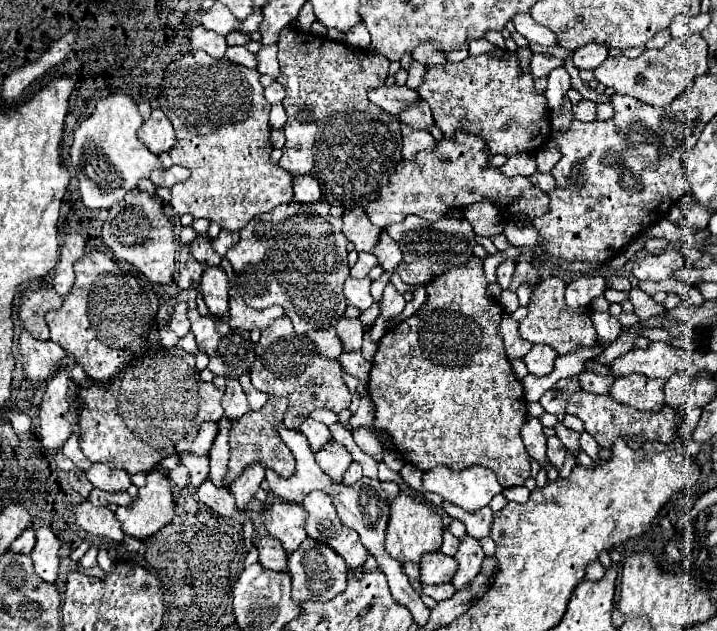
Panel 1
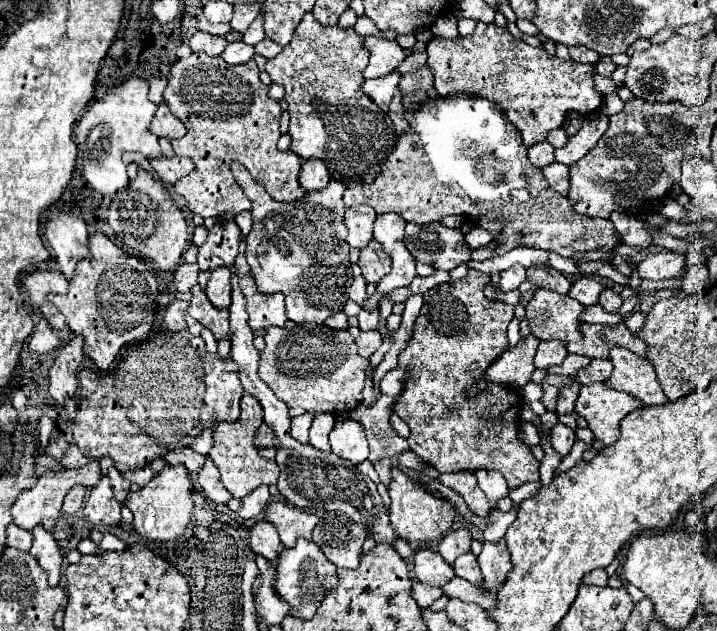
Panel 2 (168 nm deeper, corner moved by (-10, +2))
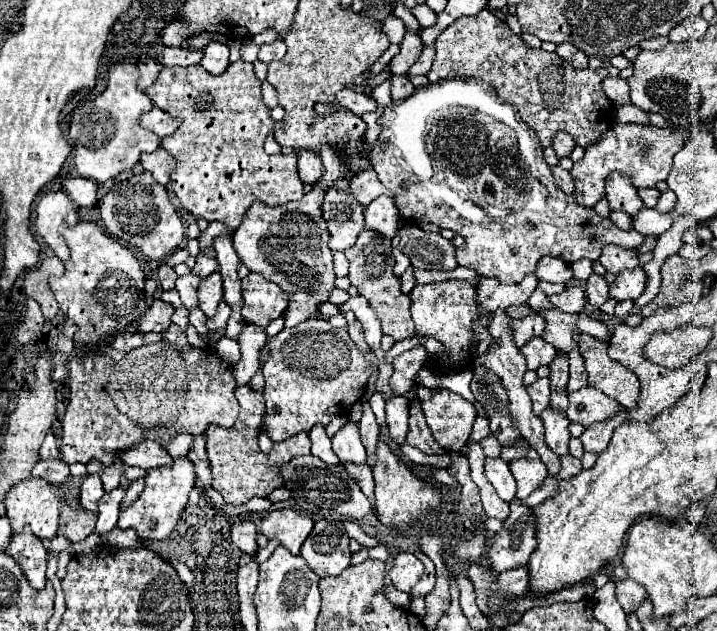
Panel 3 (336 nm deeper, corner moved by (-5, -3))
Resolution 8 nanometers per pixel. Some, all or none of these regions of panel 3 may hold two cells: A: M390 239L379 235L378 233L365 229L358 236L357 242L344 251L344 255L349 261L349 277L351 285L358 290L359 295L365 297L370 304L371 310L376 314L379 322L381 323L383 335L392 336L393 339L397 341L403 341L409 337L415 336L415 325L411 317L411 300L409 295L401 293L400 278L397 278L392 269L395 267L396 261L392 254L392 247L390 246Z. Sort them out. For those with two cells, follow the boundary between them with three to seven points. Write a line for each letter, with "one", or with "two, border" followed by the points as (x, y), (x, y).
A: one

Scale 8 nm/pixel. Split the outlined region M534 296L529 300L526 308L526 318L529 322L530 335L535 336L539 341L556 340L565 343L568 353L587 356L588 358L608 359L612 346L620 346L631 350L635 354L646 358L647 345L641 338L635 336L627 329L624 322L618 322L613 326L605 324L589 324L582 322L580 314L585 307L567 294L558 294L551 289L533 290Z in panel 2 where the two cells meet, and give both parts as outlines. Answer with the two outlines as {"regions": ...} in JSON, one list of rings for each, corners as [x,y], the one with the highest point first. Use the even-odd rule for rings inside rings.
{"regions":[[[[551,289],[533,290],[534,296],[529,300],[526,308],[526,318],[529,322],[530,335],[535,336],[539,341],[556,340],[563,343],[568,343],[575,340],[580,340],[583,337],[579,330],[579,325],[582,323],[580,314],[585,310],[585,307],[574,298],[567,294],[558,294]]],[[[582,322],[579,330],[583,334],[580,340],[565,343],[568,353],[587,356],[591,359],[608,359],[612,346],[617,345],[631,350],[641,358],[646,358],[647,345],[641,341],[641,338],[635,336],[635,333],[629,331],[624,322],[618,322],[613,326]]]]}

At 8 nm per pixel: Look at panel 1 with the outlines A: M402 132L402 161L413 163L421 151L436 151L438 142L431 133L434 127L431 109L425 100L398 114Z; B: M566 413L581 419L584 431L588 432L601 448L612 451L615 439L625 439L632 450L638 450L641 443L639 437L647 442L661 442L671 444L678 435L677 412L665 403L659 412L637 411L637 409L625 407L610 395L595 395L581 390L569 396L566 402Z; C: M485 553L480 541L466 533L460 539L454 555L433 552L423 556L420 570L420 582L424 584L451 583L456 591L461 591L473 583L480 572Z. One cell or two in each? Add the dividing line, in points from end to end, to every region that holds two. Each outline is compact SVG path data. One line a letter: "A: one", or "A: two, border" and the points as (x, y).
A: two, border (402, 124), (404, 123), (415, 130), (430, 131)
B: one
C: two, border (454, 555), (457, 569), (450, 582)

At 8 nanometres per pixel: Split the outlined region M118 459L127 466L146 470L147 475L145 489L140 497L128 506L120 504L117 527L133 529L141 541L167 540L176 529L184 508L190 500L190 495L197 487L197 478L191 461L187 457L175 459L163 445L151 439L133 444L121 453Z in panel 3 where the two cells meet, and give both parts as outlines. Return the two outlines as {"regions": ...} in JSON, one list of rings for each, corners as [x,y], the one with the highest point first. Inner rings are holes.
{"regions":[[[[151,439],[133,444],[118,459],[127,466],[142,468],[147,472],[158,467],[171,467],[175,460],[163,445]]],[[[187,457],[175,459],[171,467],[149,469],[145,476],[145,489],[140,497],[128,506],[120,504],[117,527],[133,529],[141,541],[167,540],[176,529],[190,495],[197,487],[196,480],[194,467]]]]}

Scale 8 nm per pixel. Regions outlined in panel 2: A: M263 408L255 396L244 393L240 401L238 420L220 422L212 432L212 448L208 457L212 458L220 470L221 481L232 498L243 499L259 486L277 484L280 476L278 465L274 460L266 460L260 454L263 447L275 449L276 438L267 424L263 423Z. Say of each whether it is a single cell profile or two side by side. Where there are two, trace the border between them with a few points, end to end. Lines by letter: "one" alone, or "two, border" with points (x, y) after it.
A: two, border (262, 422), (256, 429), (253, 438), (254, 444), (259, 449)

